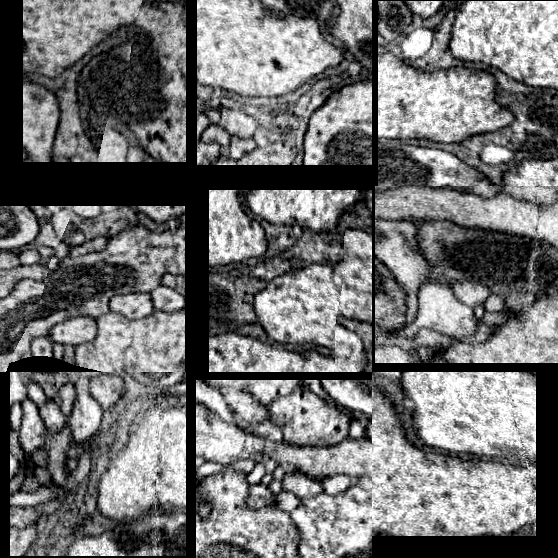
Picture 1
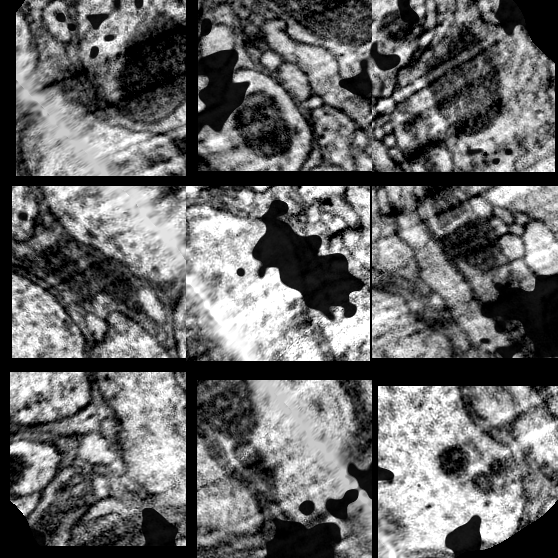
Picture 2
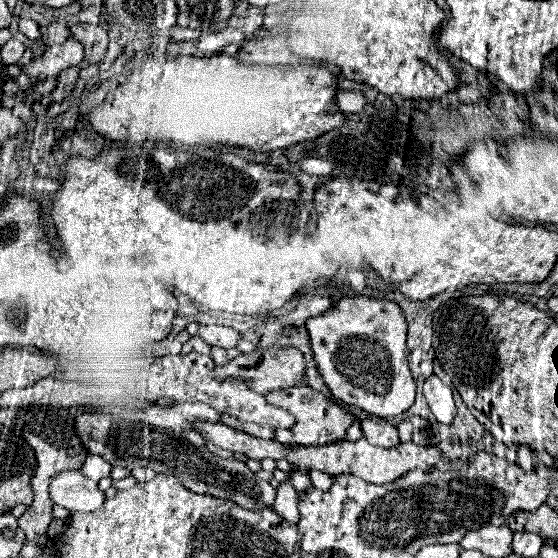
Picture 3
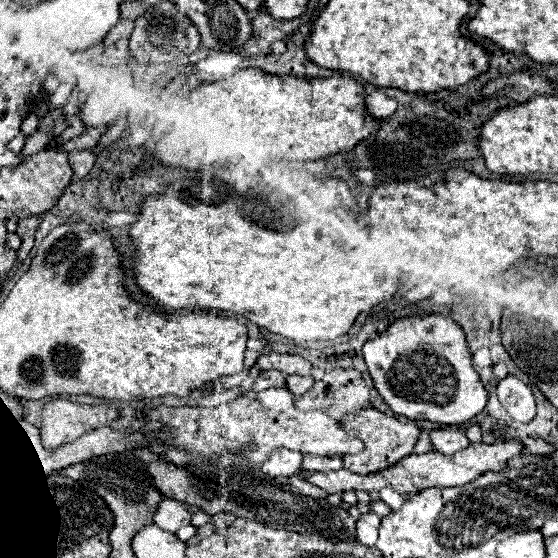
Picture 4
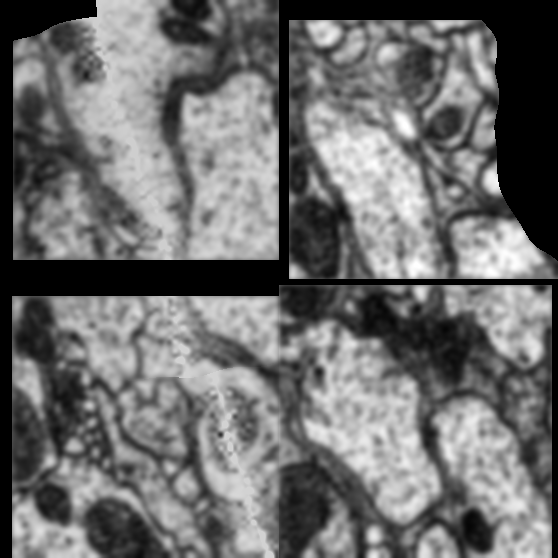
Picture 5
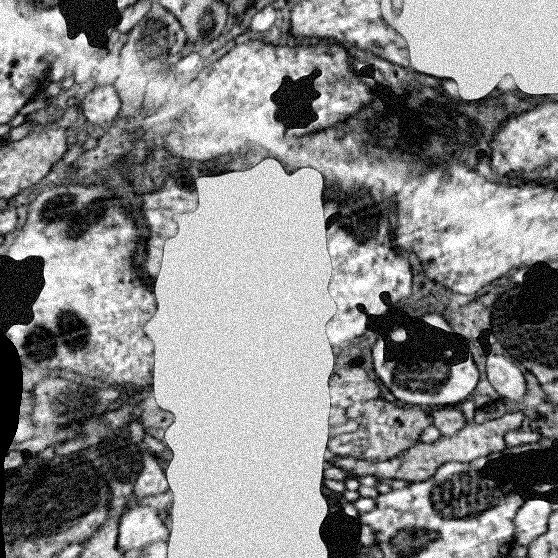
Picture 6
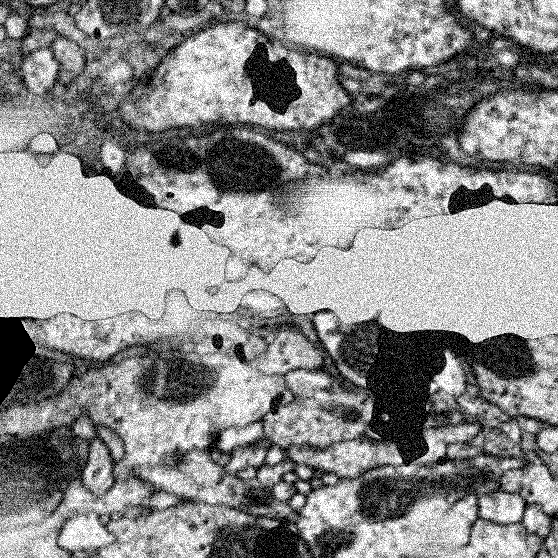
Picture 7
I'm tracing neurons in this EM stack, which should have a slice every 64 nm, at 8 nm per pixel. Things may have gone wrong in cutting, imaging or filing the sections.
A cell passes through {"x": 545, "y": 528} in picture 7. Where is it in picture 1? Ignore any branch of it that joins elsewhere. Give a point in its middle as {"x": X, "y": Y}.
{"x": 167, "y": 300}

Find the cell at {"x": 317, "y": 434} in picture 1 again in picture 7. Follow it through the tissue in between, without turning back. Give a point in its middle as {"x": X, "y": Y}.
{"x": 323, "y": 413}

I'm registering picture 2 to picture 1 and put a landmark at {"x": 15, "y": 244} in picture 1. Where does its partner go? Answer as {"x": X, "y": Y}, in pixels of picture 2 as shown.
{"x": 270, "y": 81}

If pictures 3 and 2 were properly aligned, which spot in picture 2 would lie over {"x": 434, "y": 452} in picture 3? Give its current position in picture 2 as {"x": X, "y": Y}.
{"x": 261, "y": 24}

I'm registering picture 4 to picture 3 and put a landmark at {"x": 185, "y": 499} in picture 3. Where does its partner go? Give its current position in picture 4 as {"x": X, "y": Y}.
{"x": 269, "y": 541}

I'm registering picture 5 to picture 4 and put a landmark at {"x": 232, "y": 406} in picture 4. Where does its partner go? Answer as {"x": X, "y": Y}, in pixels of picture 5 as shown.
{"x": 108, "y": 237}

